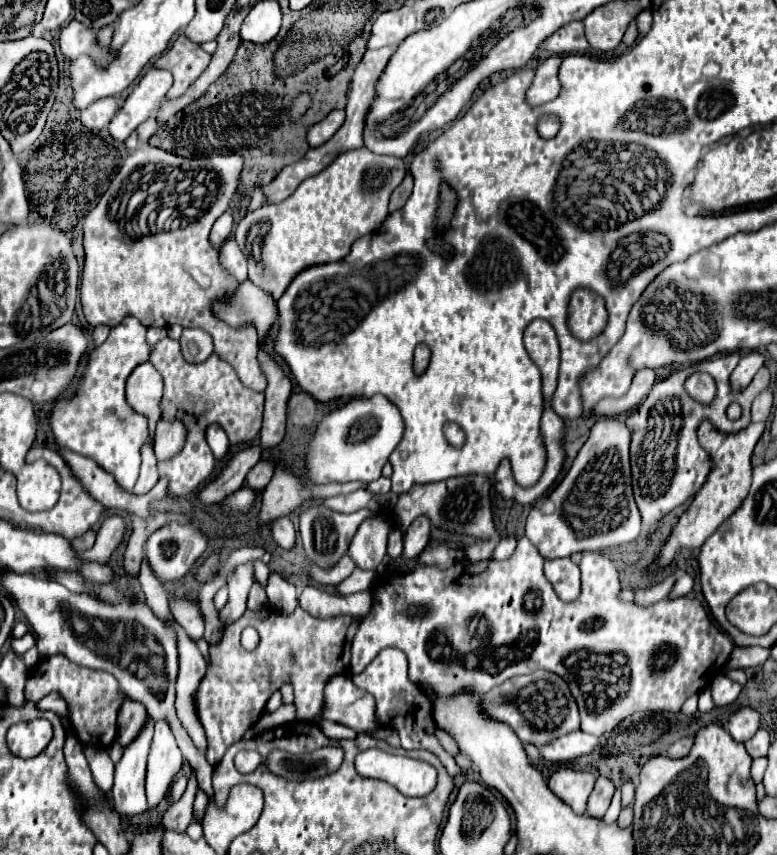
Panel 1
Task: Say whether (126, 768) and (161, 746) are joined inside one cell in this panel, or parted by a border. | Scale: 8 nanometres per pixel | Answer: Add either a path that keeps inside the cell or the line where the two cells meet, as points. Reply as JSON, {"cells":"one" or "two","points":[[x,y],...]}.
{"cells":"two","points":[[149,807],[149,804],[147,803],[147,796],[145,793],[145,775],[147,774],[148,756],[155,732],[155,721]]}

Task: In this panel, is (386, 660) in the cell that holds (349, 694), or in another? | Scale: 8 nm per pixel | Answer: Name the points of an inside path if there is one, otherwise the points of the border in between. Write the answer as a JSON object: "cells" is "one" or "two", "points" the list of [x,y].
{"cells":"two","points":[[351,675],[352,682],[358,688],[360,688],[360,690],[365,690],[368,694],[371,694],[374,697],[375,715],[380,726]]}

